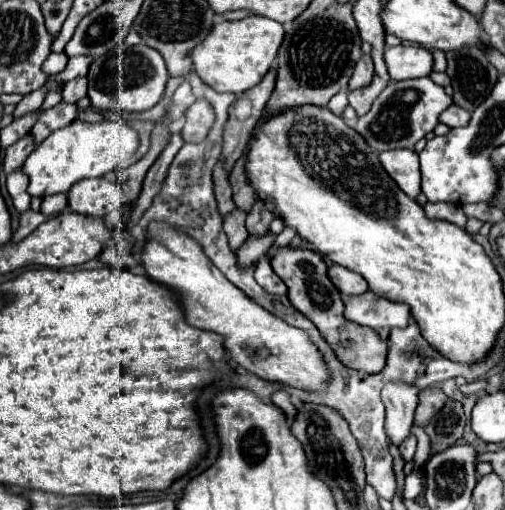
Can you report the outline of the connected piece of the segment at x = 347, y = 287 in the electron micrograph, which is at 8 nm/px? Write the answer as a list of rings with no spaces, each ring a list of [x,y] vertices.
[[[332,265],[328,269],[328,277],[330,281],[334,283],[334,287],[340,291],[340,293],[346,293],[346,295],[362,295],[368,291],[368,283],[366,279],[362,279],[362,275],[350,271],[350,269],[344,269],[340,265]]]

